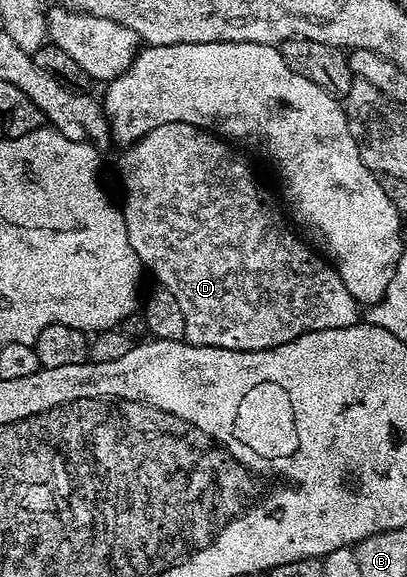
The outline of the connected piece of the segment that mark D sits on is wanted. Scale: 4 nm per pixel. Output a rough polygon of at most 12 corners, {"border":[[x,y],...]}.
{"border":[[232,143],[122,151],[127,238],[185,340],[254,352],[358,323]]}

